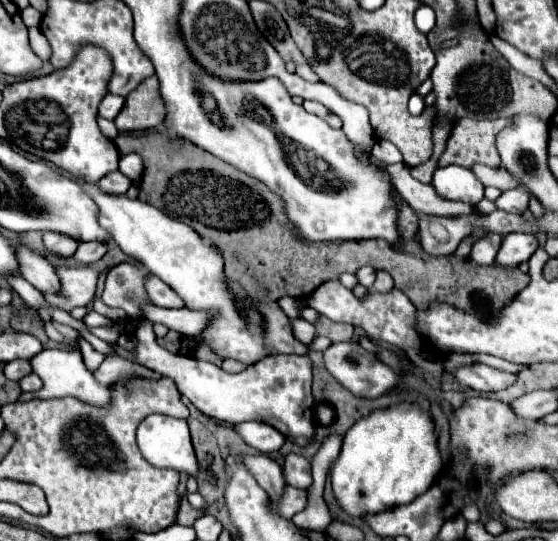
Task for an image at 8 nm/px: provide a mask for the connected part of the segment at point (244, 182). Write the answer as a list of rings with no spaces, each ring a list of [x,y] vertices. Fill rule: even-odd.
[[[150,132],[144,136],[134,134],[118,134],[114,144],[118,146],[120,154],[138,152],[144,158],[144,176],[140,184],[140,200],[146,204],[152,204],[154,208],[160,208],[162,212],[168,212],[174,220],[180,220],[188,226],[192,226],[202,238],[216,242],[216,246],[222,250],[222,256],[226,258],[226,274],[232,280],[240,280],[240,284],[254,292],[254,298],[260,302],[278,300],[282,296],[292,298],[304,298],[310,296],[322,282],[336,280],[342,272],[354,274],[362,266],[374,266],[376,270],[386,270],[394,278],[394,286],[400,288],[412,304],[420,310],[428,302],[450,302],[456,308],[464,312],[476,312],[484,320],[496,320],[500,316],[500,310],[504,304],[508,304],[524,286],[528,286],[528,274],[524,274],[518,266],[516,268],[502,268],[500,264],[490,266],[478,266],[470,258],[456,258],[454,254],[448,256],[428,256],[422,250],[422,244],[418,240],[418,214],[408,206],[406,200],[398,196],[396,190],[392,190],[392,198],[396,202],[398,210],[398,232],[400,242],[388,244],[386,240],[322,240],[322,242],[310,242],[304,240],[298,232],[298,228],[288,220],[284,214],[284,204],[278,196],[268,190],[268,186],[260,184],[260,180],[240,172],[238,168],[232,168],[224,160],[212,156],[210,152],[204,152],[202,148],[194,146],[192,142],[184,142],[180,136],[170,136],[166,132]]]

